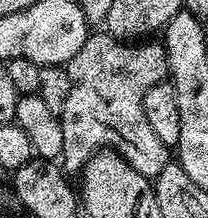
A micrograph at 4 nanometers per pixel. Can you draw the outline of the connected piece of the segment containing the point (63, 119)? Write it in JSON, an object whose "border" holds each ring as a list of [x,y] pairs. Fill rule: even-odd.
{"border":[[[107,31],[89,35],[88,41],[74,54],[66,67],[70,74],[70,98],[58,113],[64,139],[62,167],[65,173],[76,174],[94,150],[109,147],[112,136],[117,140],[118,151],[138,174],[155,178],[170,163],[170,149],[155,135],[146,119],[142,100],[146,90],[168,76],[168,55],[163,43],[129,42],[116,39]]]}

